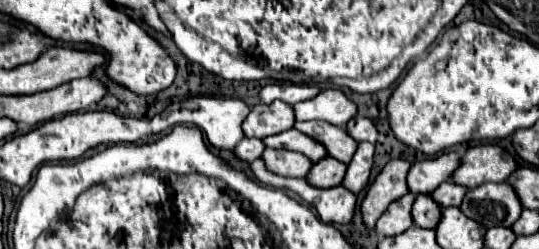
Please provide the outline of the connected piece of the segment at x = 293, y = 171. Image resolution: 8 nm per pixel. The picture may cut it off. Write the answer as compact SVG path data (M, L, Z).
M267 148L261 158L269 172L289 176L289 178L305 178L309 168L313 166L309 164L307 158L301 158L301 154L293 154L289 150L269 150Z

